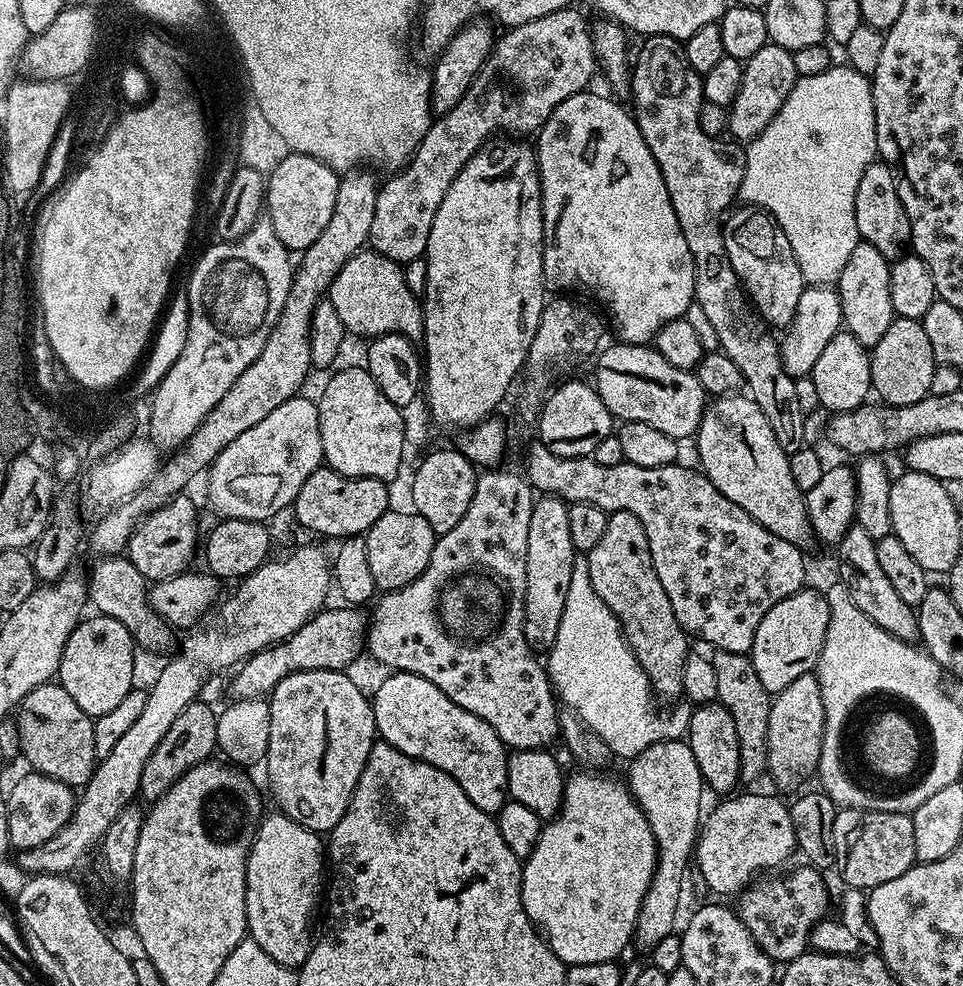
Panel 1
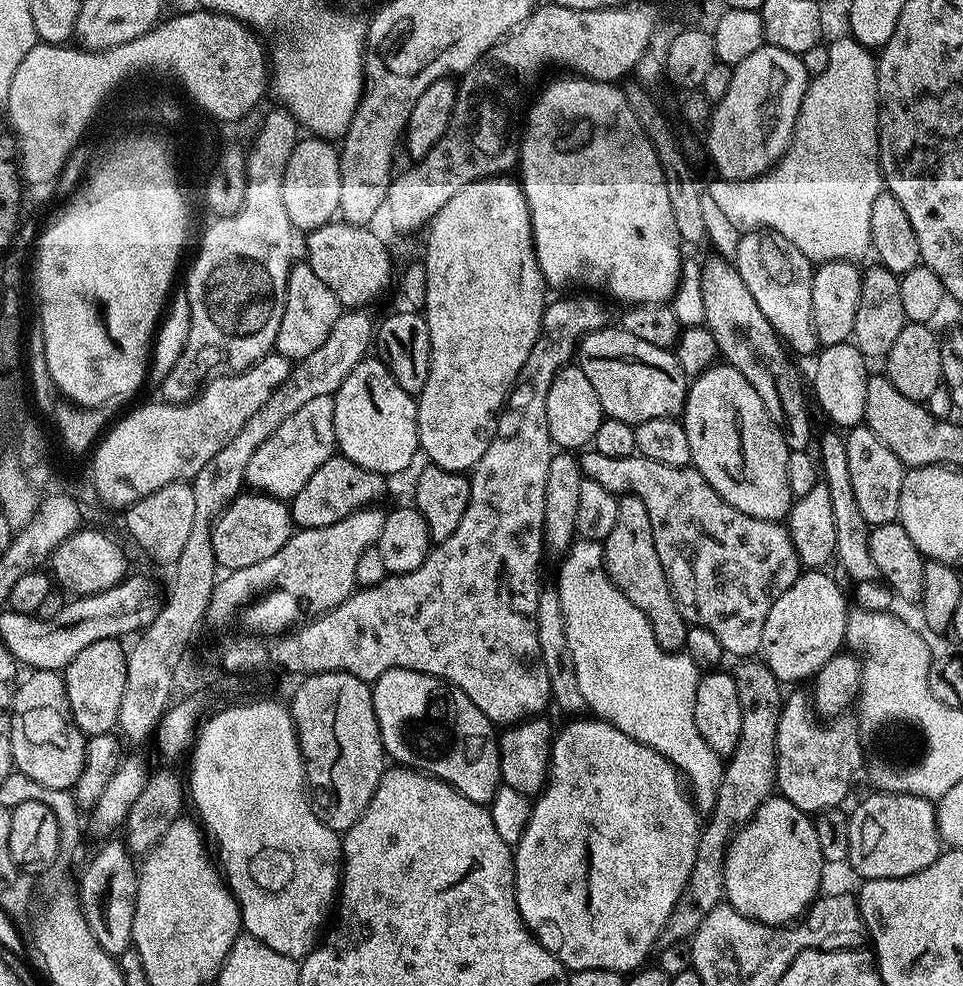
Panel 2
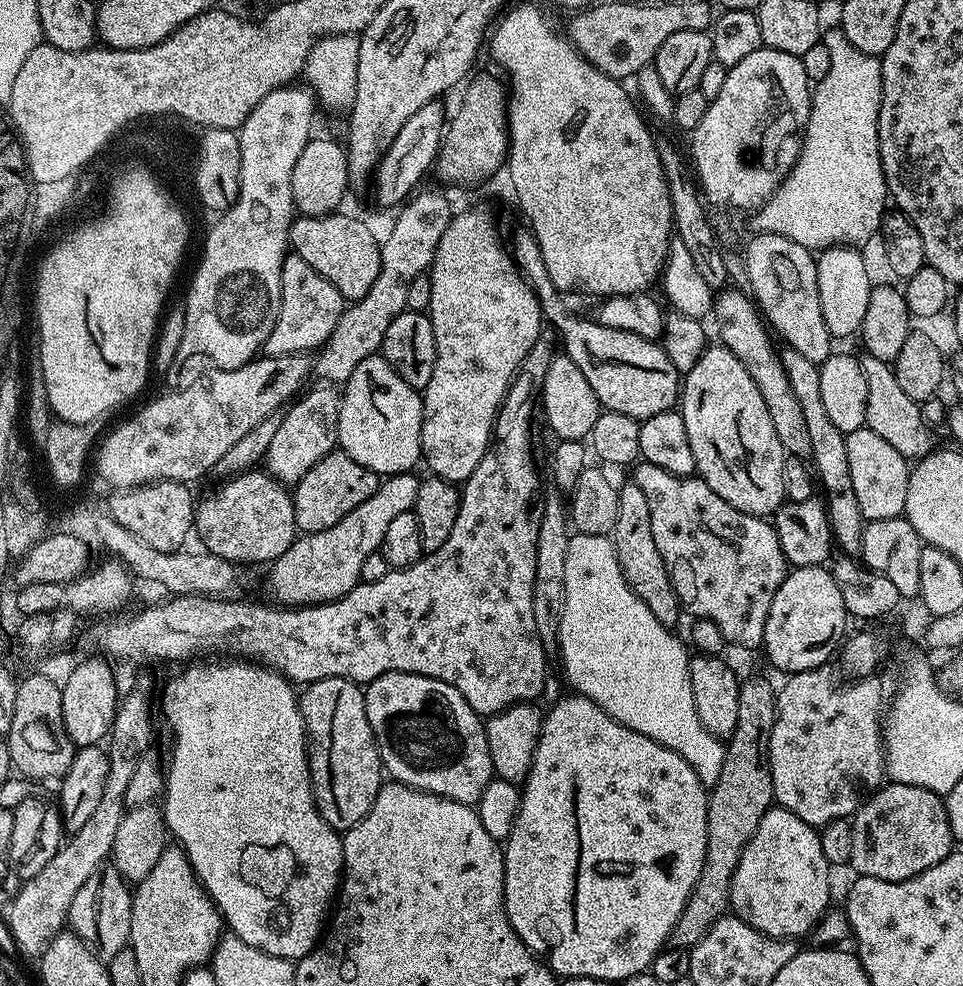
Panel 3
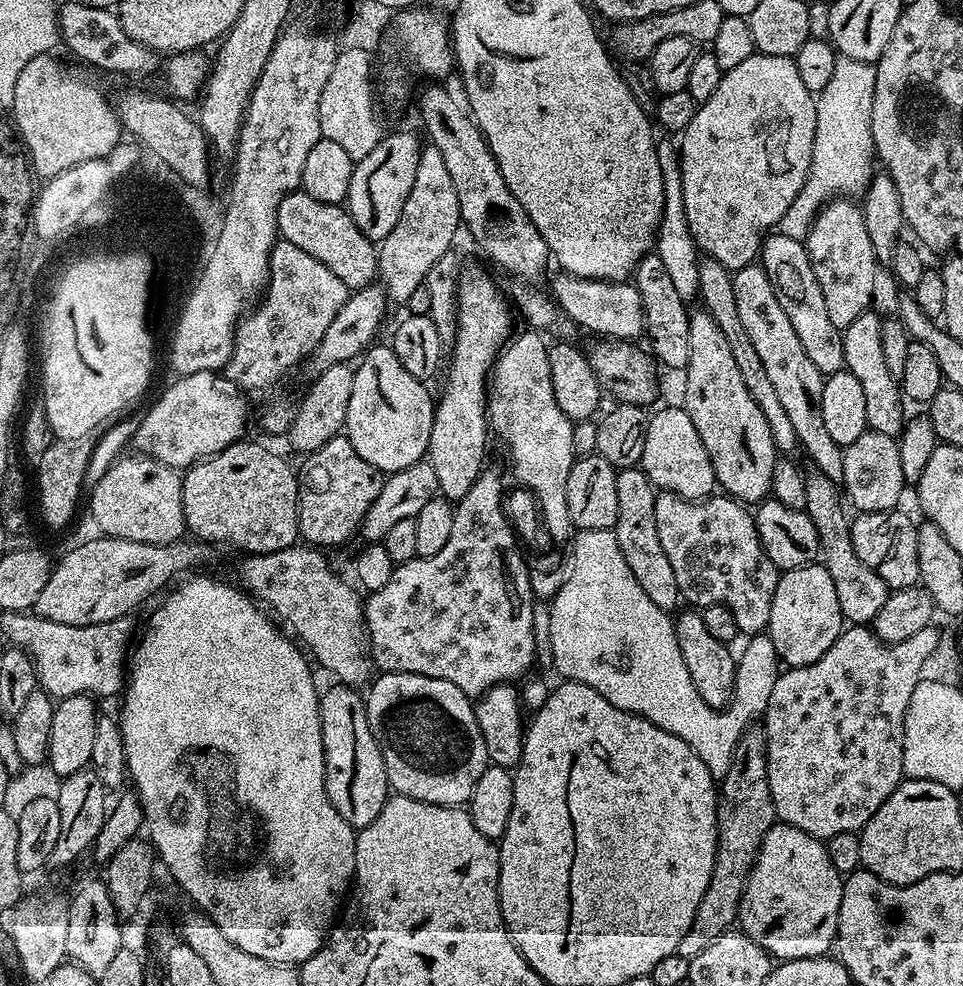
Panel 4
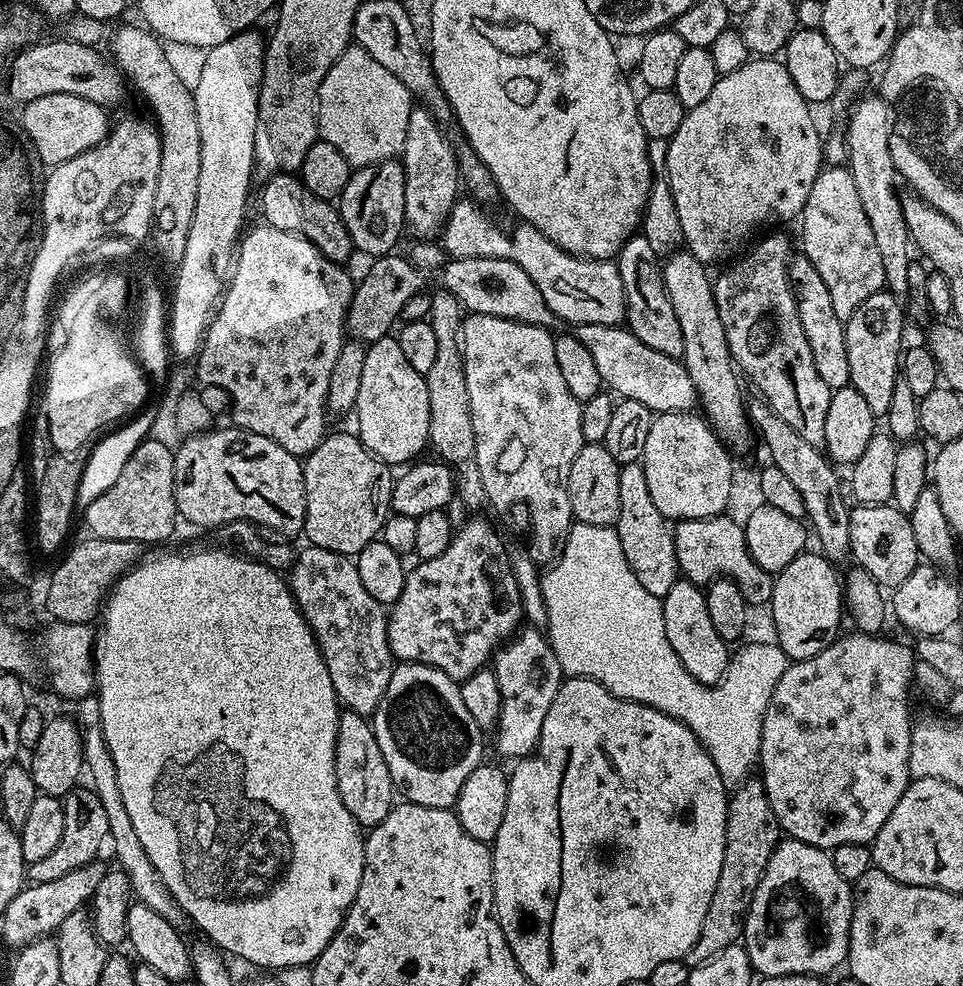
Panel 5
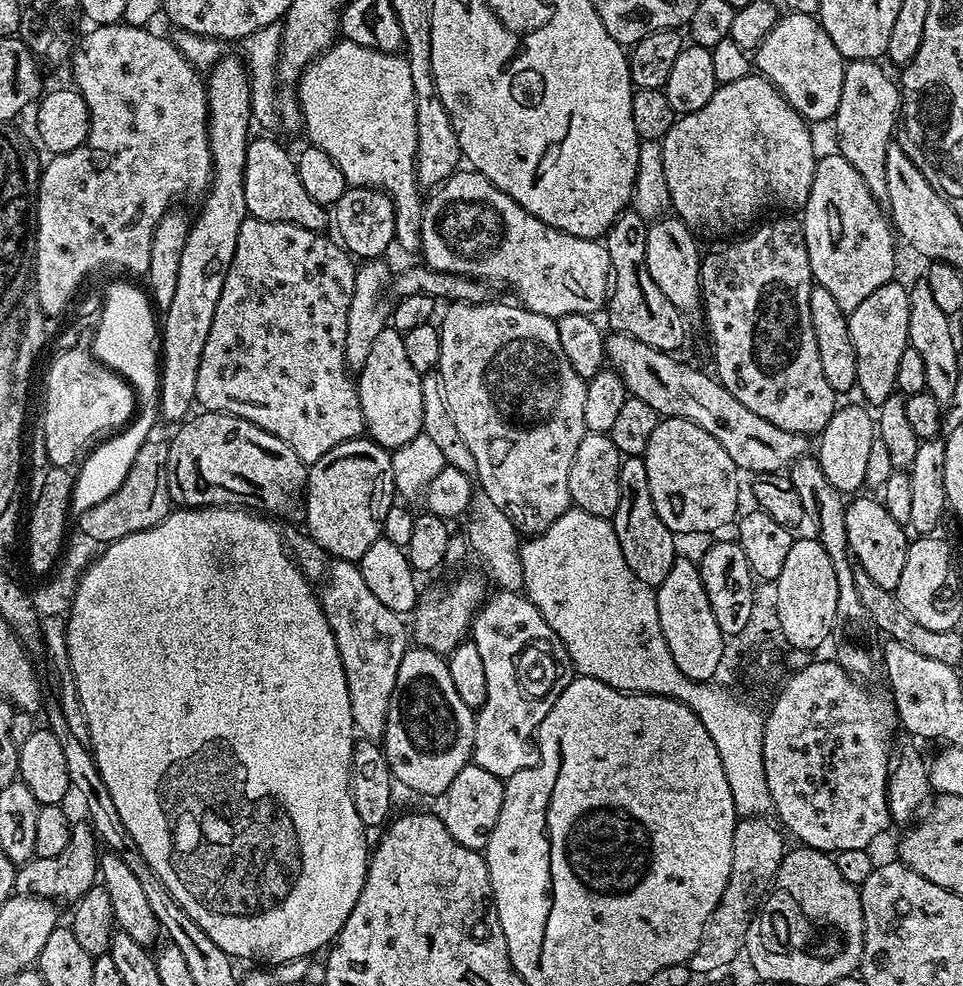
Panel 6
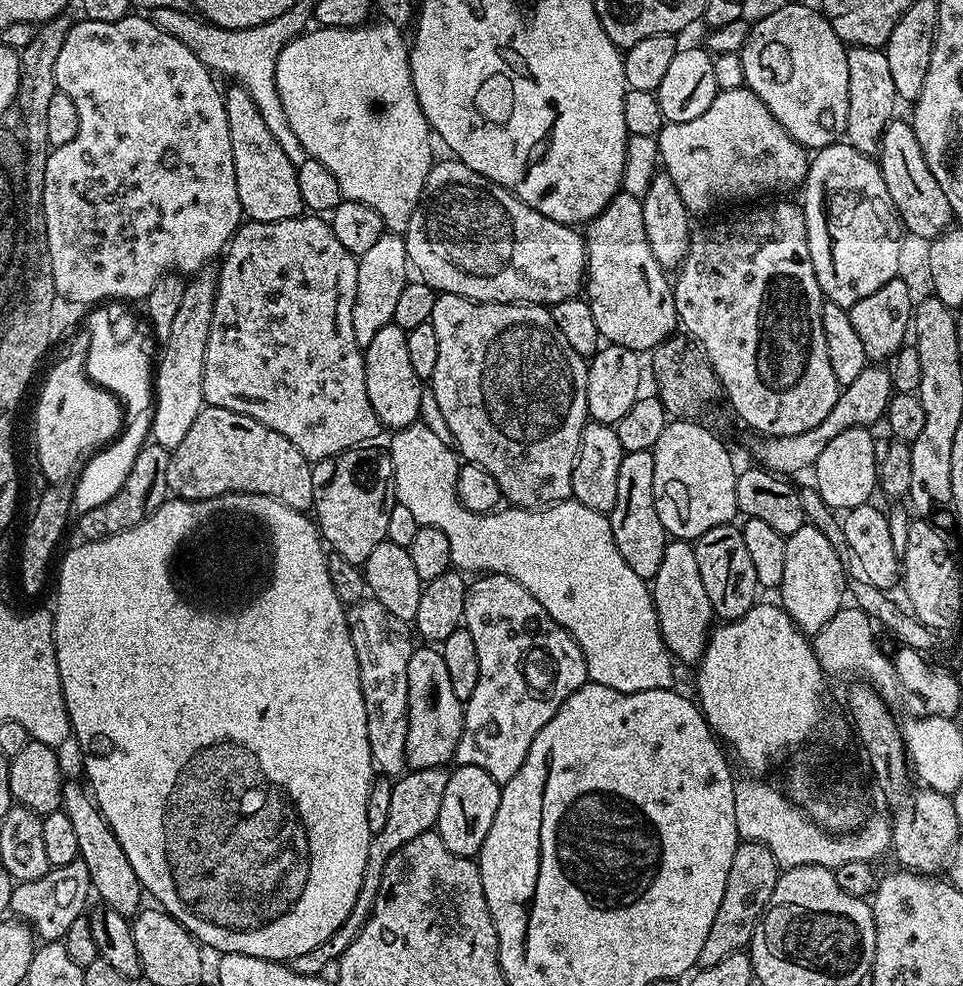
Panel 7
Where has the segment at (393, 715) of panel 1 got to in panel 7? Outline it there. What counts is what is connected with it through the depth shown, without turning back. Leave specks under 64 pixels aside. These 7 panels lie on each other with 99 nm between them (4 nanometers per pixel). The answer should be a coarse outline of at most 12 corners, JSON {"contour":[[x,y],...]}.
{"contour":[[417,647],[406,670],[408,768],[455,757],[464,704],[443,651]]}

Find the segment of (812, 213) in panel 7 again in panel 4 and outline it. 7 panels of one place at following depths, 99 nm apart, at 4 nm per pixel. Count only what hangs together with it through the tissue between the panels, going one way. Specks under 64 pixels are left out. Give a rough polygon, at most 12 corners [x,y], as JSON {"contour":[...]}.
{"contour":[[828,201],[806,247],[830,322],[869,311],[876,251],[861,205]]}

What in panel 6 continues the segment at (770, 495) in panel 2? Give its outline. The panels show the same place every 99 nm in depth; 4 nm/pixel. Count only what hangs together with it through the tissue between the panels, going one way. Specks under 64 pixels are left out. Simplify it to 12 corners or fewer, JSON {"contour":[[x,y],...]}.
{"contour":[[675,214],[648,224],[646,266],[681,314],[701,307],[698,237]]}

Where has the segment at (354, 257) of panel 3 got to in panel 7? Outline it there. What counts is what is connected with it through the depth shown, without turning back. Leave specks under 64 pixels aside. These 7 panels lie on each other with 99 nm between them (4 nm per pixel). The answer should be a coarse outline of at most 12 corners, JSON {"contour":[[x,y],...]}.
{"contour":[[247,90],[224,92],[248,220],[305,215],[297,165]]}

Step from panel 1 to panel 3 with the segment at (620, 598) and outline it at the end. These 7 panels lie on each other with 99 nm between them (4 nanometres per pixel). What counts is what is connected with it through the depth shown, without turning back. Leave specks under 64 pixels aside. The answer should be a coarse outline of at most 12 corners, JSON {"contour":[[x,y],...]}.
{"contour":[[618,488],[610,539],[650,614],[675,629],[682,605],[654,543],[646,494]]}

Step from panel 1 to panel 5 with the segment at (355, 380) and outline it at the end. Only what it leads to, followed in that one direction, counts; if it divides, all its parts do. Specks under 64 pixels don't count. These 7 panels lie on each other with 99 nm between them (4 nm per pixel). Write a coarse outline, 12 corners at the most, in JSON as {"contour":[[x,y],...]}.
{"contour":[[395,335],[367,345],[354,409],[389,466],[429,447],[430,394]]}

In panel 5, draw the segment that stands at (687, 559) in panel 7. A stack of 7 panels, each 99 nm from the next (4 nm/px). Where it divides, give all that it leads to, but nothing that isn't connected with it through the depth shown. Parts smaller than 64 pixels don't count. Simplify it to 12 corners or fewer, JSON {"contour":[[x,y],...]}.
{"contour":[[677,578],[662,597],[666,638],[690,678],[719,684],[730,644],[701,585]]}

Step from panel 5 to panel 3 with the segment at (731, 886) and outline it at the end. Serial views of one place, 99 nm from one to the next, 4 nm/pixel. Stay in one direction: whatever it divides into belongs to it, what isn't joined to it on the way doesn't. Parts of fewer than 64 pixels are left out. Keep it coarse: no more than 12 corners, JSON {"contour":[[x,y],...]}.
{"contour":[[741,679],[708,798],[702,874],[668,936],[691,949],[729,911],[742,850],[773,807],[777,689]]}

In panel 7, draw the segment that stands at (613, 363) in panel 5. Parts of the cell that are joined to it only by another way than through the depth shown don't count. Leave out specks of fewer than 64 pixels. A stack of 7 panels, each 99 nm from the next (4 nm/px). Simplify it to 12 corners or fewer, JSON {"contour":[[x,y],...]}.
{"contour":[[869,366],[843,385],[814,430],[753,435],[757,465],[781,478],[811,469],[842,430],[885,419],[892,373]]}

